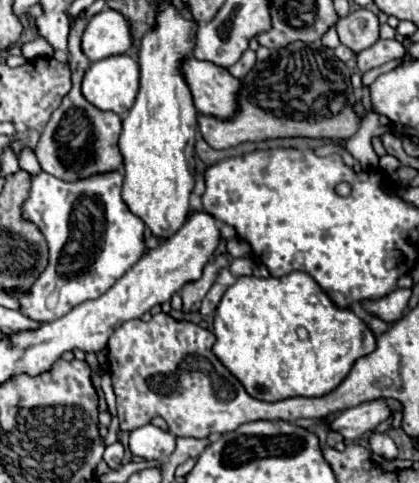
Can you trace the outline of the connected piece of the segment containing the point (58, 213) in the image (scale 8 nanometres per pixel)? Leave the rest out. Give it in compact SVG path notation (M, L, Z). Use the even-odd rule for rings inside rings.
M47 172L33 178L31 196L25 202L23 214L33 220L47 238L49 264L33 284L31 296L11 294L21 302L25 316L39 322L61 318L77 304L105 294L145 254L145 224L133 216L121 200L121 186L121 172L95 174L75 182L63 182Z

